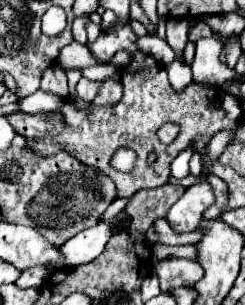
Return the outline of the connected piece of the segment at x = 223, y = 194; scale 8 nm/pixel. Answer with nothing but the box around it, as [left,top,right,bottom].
[203,175,229,220]

